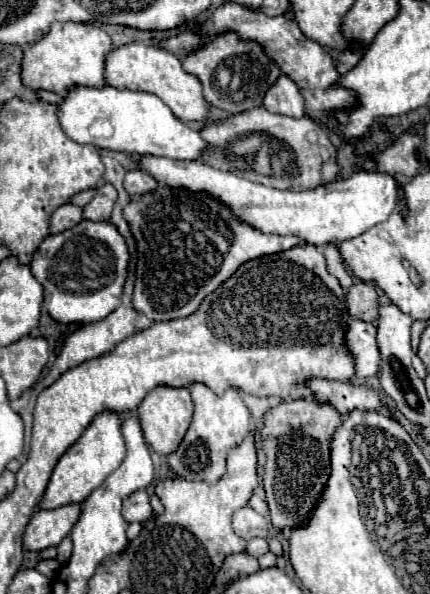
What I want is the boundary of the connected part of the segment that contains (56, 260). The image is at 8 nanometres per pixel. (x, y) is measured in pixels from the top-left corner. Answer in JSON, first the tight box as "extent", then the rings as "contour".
{"extent":[31,220,129,322],"contour":[[[81,220],[75,228],[51,234],[33,256],[31,272],[45,288],[43,308],[57,322],[99,322],[121,300],[129,270],[127,240],[111,222]]]}

